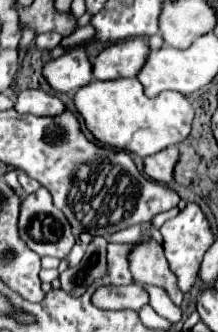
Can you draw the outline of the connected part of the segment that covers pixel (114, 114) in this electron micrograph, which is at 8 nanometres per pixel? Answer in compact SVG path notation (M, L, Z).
M137 78L101 82L95 80L75 94L77 112L83 116L87 130L105 146L113 146L131 154L151 156L167 146L183 142L191 132L195 110L191 102L177 92L163 92L157 98L147 98Z

